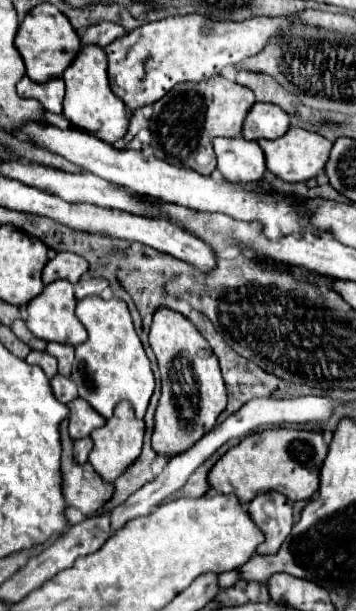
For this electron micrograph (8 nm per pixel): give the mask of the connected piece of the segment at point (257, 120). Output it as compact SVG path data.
M254 104L242 128L246 140L280 138L290 128L290 116L276 104Z

